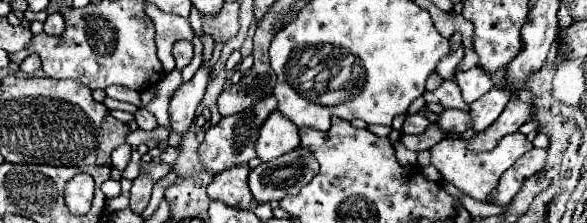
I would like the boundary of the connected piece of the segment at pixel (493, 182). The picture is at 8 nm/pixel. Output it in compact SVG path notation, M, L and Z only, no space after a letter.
M521 132L503 136L497 142L497 148L493 148L489 152L469 152L467 150L467 140L457 136L457 138L445 138L431 148L431 164L441 172L443 180L451 182L465 196L471 196L479 202L493 202L491 194L495 192L501 174L505 170L509 170L531 148L533 148L531 142Z

